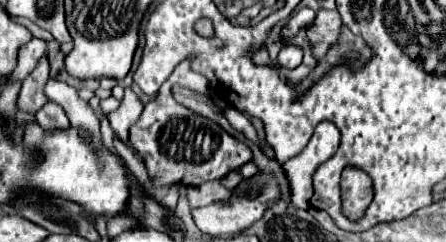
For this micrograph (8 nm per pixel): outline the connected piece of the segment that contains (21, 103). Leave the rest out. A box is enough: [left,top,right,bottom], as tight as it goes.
[17,55,50,113]

